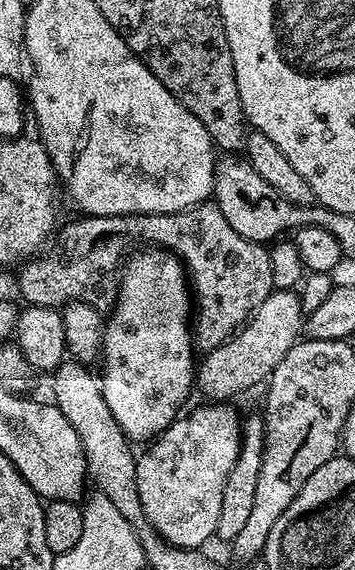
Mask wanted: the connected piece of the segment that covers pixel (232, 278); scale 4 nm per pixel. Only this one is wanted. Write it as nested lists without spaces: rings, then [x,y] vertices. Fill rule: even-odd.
[[[215,203],[192,205],[178,213],[132,213],[126,217],[81,215],[78,218],[70,225],[60,226],[47,251],[20,266],[17,289],[21,292],[22,302],[57,307],[63,299],[99,296],[101,289],[97,285],[108,283],[113,253],[121,249],[113,237],[125,236],[153,241],[149,243],[156,243],[180,257],[191,278],[191,293],[195,298],[195,345],[198,350],[208,351],[229,340],[252,317],[259,303],[273,293],[268,248],[262,242],[243,239],[243,235],[227,223],[223,211],[219,211]]]

